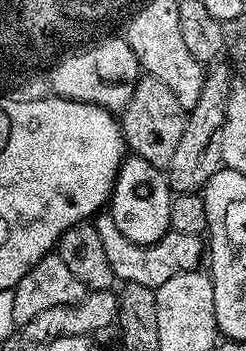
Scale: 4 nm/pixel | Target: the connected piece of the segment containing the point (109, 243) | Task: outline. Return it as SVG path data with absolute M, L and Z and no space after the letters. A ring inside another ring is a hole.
M110 215L96 216L93 224L100 236L102 246L105 247L106 258L109 259L109 266L112 267L114 276L128 285L140 285L157 290L161 287L161 283L165 283L173 275L181 275L200 268L199 260L202 257L204 260L205 257L205 241L200 235L181 235L168 231L153 245L138 245L125 239L121 231L117 231Z

